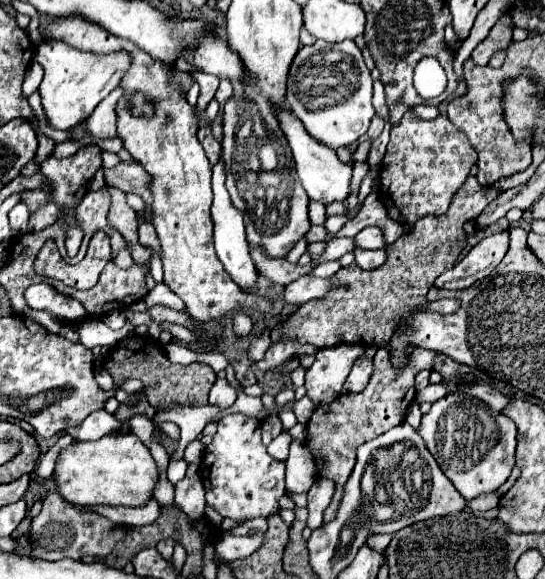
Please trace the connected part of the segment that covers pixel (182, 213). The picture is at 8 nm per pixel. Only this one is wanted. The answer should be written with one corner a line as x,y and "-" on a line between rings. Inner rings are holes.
68,17
64,21
56,21
46,27
46,39
62,39
68,45
80,51
96,51
96,53
110,53
110,51
128,51
132,55
132,65
126,71
120,85
126,87
124,97
118,101
118,137
124,141
124,147
130,151
134,159
142,163
142,167
154,177
152,191
154,191
154,227
162,243
162,265
164,265
164,283
184,301
186,311
202,321
224,321
230,319
240,307
256,309
258,313
266,315
272,311
272,301
260,297
256,293
240,289
232,277
228,277
224,265
216,257
212,245
212,165
204,155
204,149
196,137
198,119
192,113
186,97
168,83
170,79
170,65
152,59
152,55
144,53
140,47
132,45
130,41
120,41
112,37
108,31
90,25
88,21
80,21
80,17
-
134,91
142,91
146,99
150,99
156,107
156,117
152,119
134,119
126,111
128,97
-
166,115
172,115
172,121
166,123

